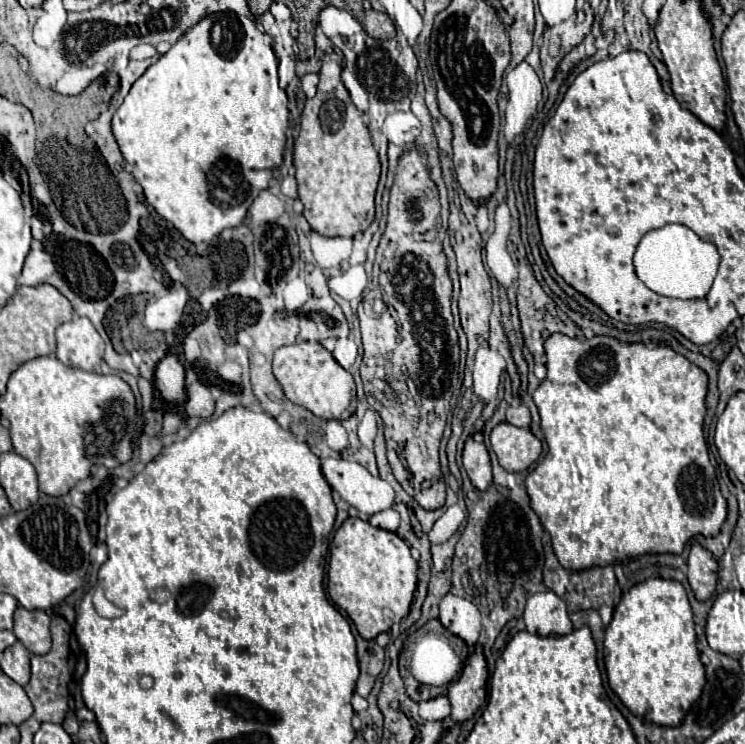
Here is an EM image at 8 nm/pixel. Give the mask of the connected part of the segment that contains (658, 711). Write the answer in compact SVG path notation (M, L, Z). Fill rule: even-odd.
M650 578L622 596L620 604L614 610L612 622L606 628L604 664L610 688L634 716L666 728L682 724L684 716L696 704L706 684L704 664L700 662L700 654L696 648L694 616L682 584L662 578Z

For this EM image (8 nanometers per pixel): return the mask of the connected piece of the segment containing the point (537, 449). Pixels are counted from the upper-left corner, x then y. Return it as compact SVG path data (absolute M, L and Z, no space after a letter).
M508 422L498 424L492 430L490 444L498 456L500 466L510 472L526 470L538 460L542 452L540 440L528 428L518 428Z

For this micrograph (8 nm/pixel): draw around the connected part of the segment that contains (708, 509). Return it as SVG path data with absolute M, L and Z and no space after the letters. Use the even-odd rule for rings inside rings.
M552 334L544 342L544 348L546 348L548 374L546 374L546 380L534 392L534 402L540 412L540 420L542 420L540 426L542 426L542 434L548 442L548 454L526 476L526 490L530 496L532 510L538 514L544 530L550 534L550 542L552 542L558 562L562 562L562 566L566 566L566 570L590 570L594 566L610 566L614 562L622 564L626 560L634 560L644 554L668 554L668 552L682 554L682 550L690 538L694 538L698 534L702 534L706 538L718 536L722 524L726 522L728 504L720 492L716 470L710 464L708 446L706 446L706 438L702 432L704 414L706 414L704 398L706 398L706 384L708 384L704 370L690 364L684 356L676 354L674 350L670 350L664 344L656 344L652 348L648 348L644 344L624 344L624 342L620 342L616 338L608 338L608 336L576 340L576 338L568 338L566 334Z

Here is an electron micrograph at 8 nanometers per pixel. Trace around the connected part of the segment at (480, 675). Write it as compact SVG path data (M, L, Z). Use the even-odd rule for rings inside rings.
M474 646L468 656L464 670L456 682L450 682L448 698L452 704L452 718L456 722L470 720L478 706L486 698L486 682L488 682L488 666L480 646Z

